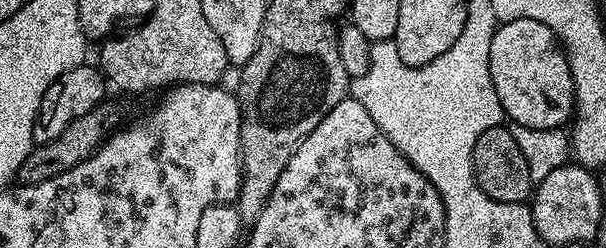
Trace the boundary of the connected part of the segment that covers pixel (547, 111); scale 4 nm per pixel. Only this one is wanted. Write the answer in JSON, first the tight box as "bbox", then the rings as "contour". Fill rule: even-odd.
{"bbox":[488,19,574,130],"contour":[[[513,19],[499,25],[488,49],[488,65],[496,97],[500,97],[503,116],[510,119],[511,124],[530,126],[536,130],[552,130],[571,122],[574,114],[572,73],[568,69],[565,50],[560,46],[552,29],[548,29],[548,25],[540,25],[540,21],[531,19]]]}

